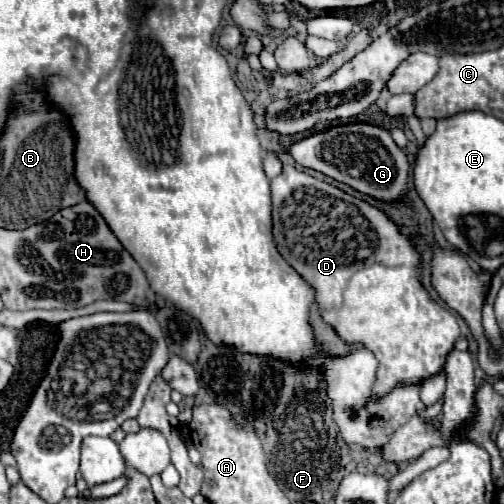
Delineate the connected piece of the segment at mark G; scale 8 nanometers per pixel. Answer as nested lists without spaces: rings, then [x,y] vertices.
[[[347,124],[311,134],[289,148],[297,164],[323,172],[355,190],[381,200],[395,200],[407,192],[409,162],[391,134],[371,124]]]

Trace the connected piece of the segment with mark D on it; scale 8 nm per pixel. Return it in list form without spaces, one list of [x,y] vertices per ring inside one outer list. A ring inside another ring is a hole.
[[[283,166],[283,172],[271,180],[273,194],[273,234],[281,256],[315,288],[315,298],[321,316],[347,342],[361,342],[379,358],[375,392],[381,396],[403,382],[421,382],[445,366],[445,356],[453,350],[459,338],[455,316],[431,300],[419,280],[421,252],[415,240],[401,232],[385,212],[369,202],[349,196],[347,192],[317,180],[293,166]]]

